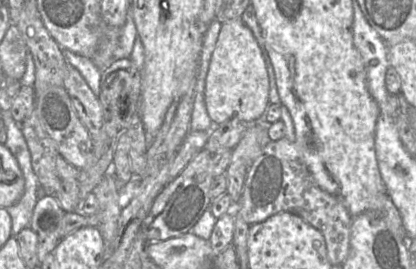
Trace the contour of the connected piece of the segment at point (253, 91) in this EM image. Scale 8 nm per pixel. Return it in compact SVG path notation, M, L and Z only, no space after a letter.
M241 18L221 22L205 81L204 101L214 125L237 119L243 123L262 121L269 105L269 76L263 51Z

